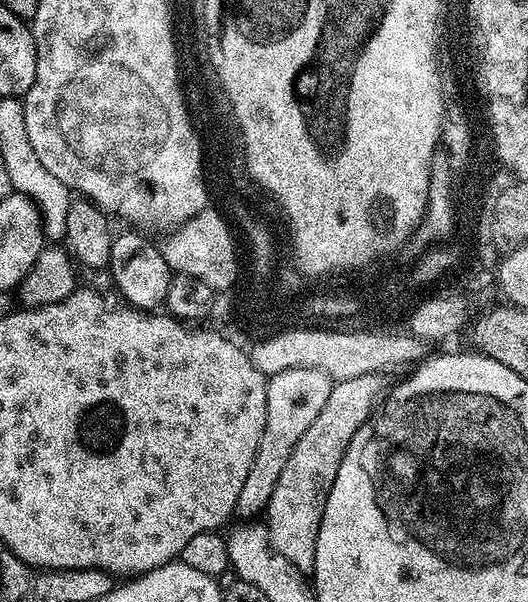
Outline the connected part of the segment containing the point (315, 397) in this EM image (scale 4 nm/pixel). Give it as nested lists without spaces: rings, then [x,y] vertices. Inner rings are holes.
[[[283,369],[283,373],[268,376],[267,421],[243,487],[275,487],[283,468],[287,466],[287,457],[291,457],[291,449],[295,449],[295,441],[307,433],[315,417],[319,417],[323,405],[327,405],[334,382],[331,376],[319,369]]]

